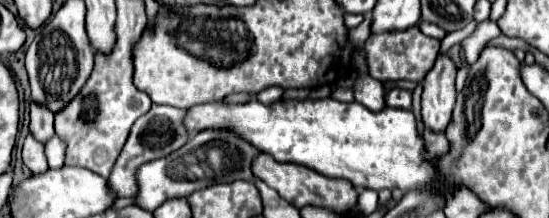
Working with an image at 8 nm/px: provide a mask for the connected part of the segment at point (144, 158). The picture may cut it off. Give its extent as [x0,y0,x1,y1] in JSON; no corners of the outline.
[107,105,189,197]

